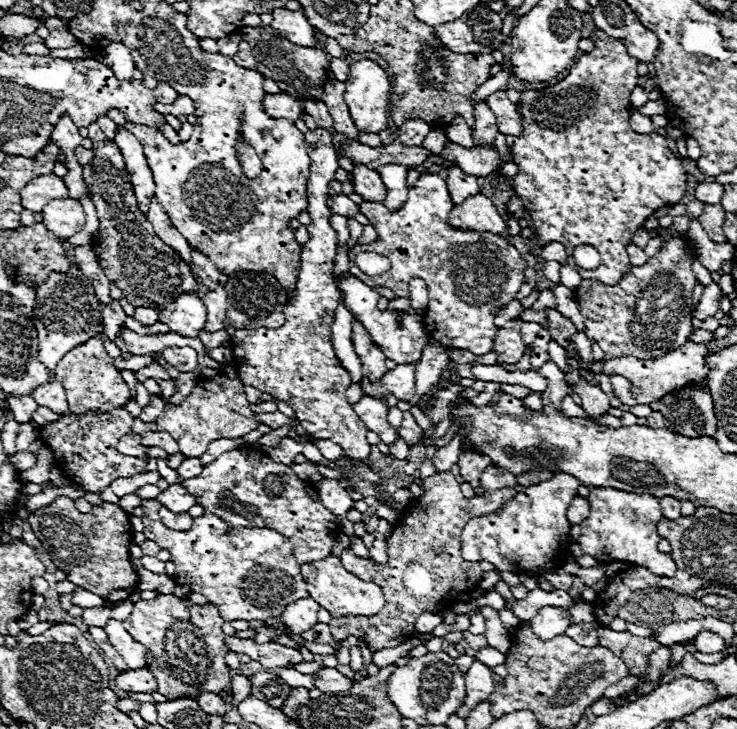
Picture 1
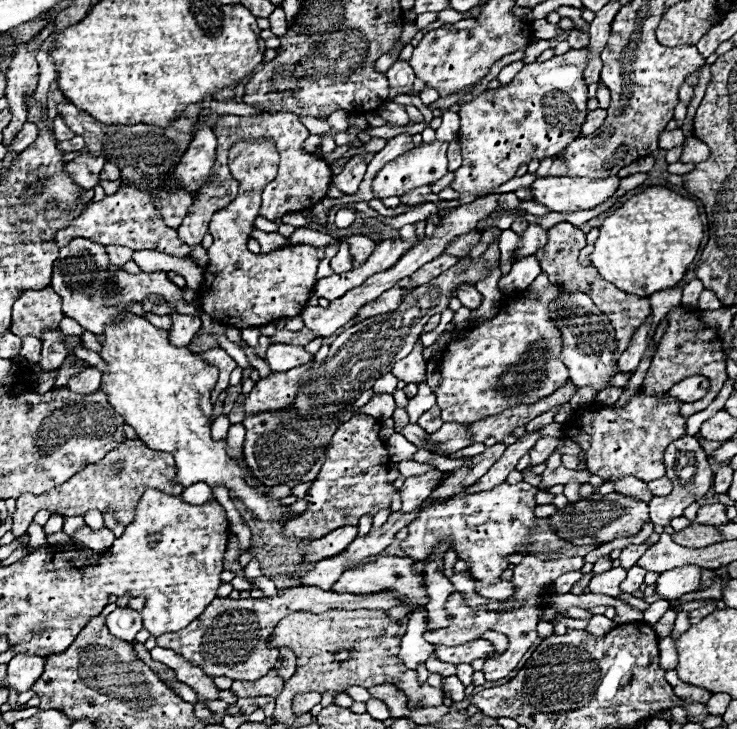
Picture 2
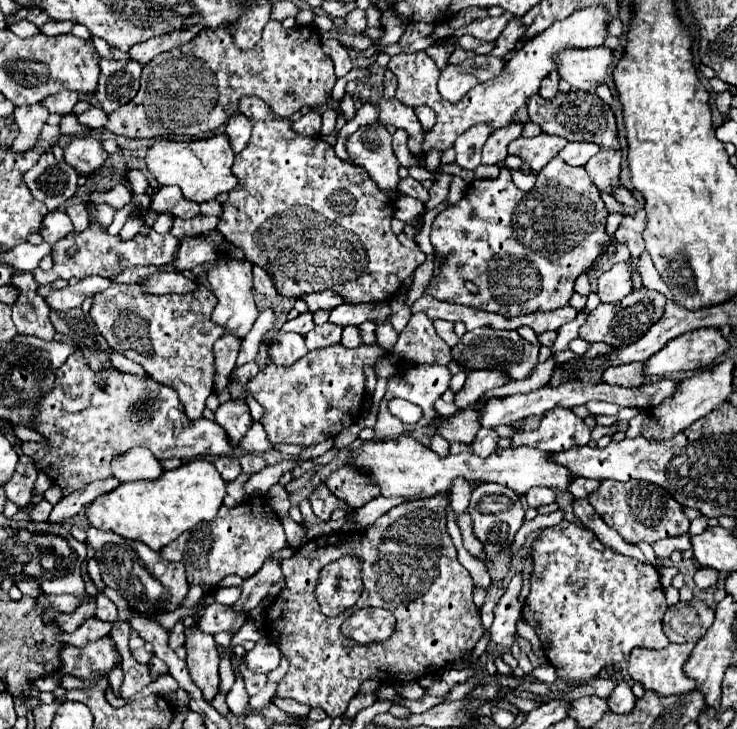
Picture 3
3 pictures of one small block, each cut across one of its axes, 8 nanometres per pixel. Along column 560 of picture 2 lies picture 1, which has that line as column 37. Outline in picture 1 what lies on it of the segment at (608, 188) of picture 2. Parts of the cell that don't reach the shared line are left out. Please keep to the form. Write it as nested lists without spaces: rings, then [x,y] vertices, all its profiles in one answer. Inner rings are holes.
[[[54,174],[36,176],[20,190],[22,206],[32,212],[42,212],[42,208],[48,204],[48,200],[54,200],[60,196],[68,196],[68,190],[64,186],[64,180]]]

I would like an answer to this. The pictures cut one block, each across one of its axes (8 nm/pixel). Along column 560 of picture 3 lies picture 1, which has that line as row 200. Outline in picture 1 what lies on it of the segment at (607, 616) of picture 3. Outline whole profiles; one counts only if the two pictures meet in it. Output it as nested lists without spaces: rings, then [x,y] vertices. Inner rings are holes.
[[[598,28],[592,32],[592,36],[596,38],[596,48],[588,54],[582,54],[578,58],[578,62],[572,66],[570,74],[558,82],[556,86],[552,88],[546,88],[546,90],[526,90],[522,92],[522,102],[518,104],[520,108],[520,114],[524,116],[524,136],[518,136],[514,140],[514,146],[512,146],[512,152],[514,152],[514,164],[520,168],[516,176],[512,176],[512,186],[514,186],[514,192],[518,198],[522,198],[524,202],[524,208],[530,212],[530,218],[532,218],[532,226],[534,226],[534,234],[536,234],[536,244],[540,248],[544,248],[546,244],[550,242],[560,242],[564,248],[566,248],[566,254],[568,254],[568,264],[582,276],[582,280],[596,280],[596,282],[602,282],[602,284],[618,284],[630,270],[630,260],[628,260],[628,252],[626,252],[626,246],[630,244],[632,236],[636,230],[642,228],[642,224],[662,206],[672,206],[676,202],[680,202],[680,198],[686,194],[686,186],[688,186],[688,180],[686,180],[686,170],[682,166],[682,158],[676,156],[670,148],[668,148],[668,142],[664,136],[656,134],[656,132],[650,132],[650,134],[638,134],[630,128],[628,124],[628,116],[632,112],[632,104],[630,104],[630,90],[634,86],[638,86],[638,72],[636,72],[636,66],[638,66],[638,60],[628,56],[624,44],[620,40],[612,40],[606,32],[600,32]],[[580,244],[588,244],[588,246],[594,246],[598,252],[600,252],[600,266],[594,268],[594,270],[584,270],[580,266],[576,266],[574,258],[572,258],[572,252],[576,246]]]

